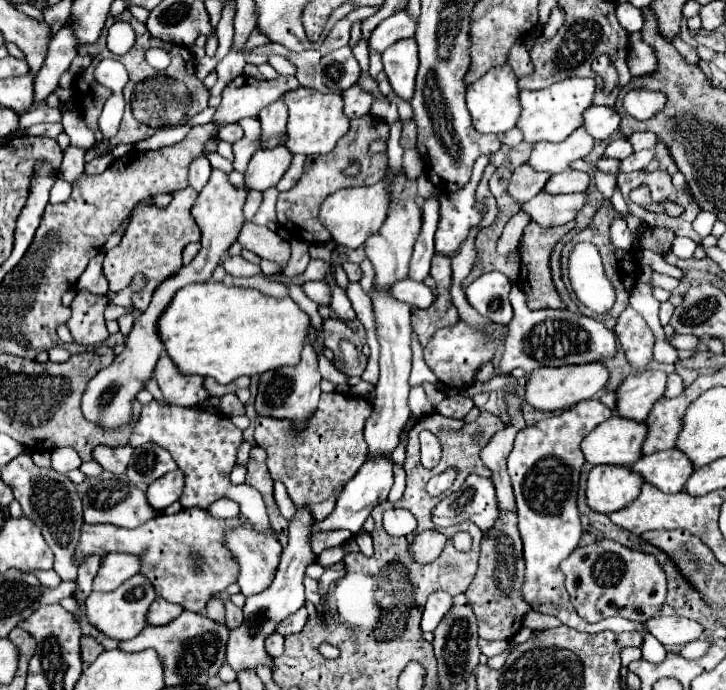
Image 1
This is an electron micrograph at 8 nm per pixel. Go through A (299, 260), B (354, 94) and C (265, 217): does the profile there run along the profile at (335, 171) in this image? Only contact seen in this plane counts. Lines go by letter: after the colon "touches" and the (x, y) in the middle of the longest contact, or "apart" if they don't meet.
A: touches (300, 239)
B: touches (360, 116)
C: touches (276, 210)

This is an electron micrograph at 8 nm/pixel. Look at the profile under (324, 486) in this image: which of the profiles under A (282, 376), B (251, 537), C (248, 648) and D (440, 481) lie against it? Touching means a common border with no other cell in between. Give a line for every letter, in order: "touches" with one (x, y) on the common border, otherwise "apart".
A: touches (291, 419)
B: apart
C: touches (308, 512)
D: apart

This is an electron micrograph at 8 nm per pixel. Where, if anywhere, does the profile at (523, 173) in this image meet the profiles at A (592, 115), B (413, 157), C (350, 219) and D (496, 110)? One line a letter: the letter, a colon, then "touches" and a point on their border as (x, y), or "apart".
A: apart
B: apart
C: apart
D: apart

